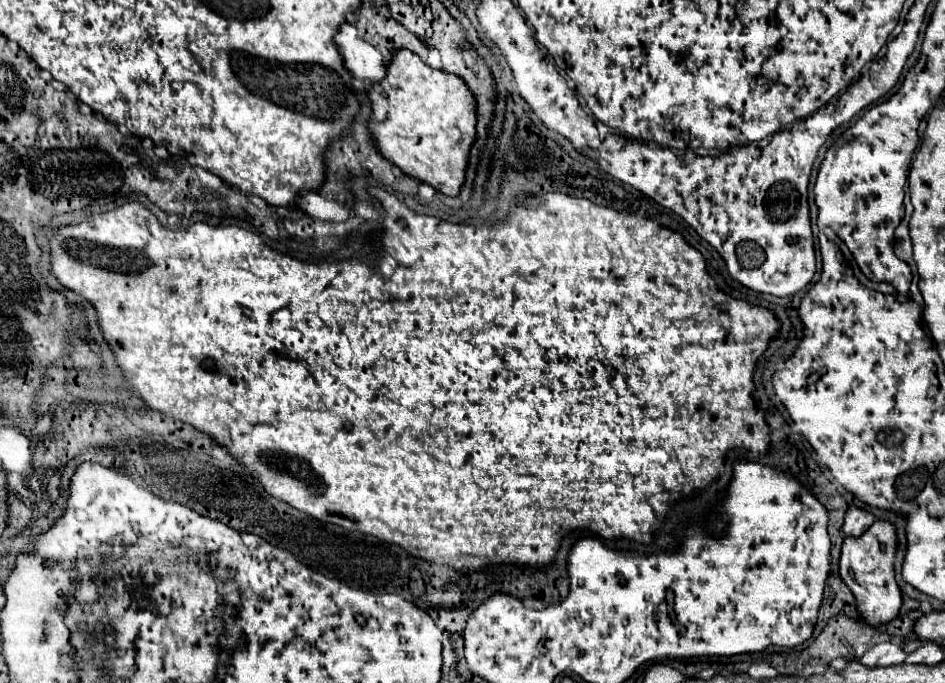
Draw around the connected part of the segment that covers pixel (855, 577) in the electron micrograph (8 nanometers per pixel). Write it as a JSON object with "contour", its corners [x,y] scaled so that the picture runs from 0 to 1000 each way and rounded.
{"contour":[[[926,764],[913,785],[894,788],[890,802],[888,837],[892,852],[905,873],[909,908],[922,917],[943,911],[953,890],[953,864],[945,843],[945,814],[949,805],[949,782],[941,764]]]}

